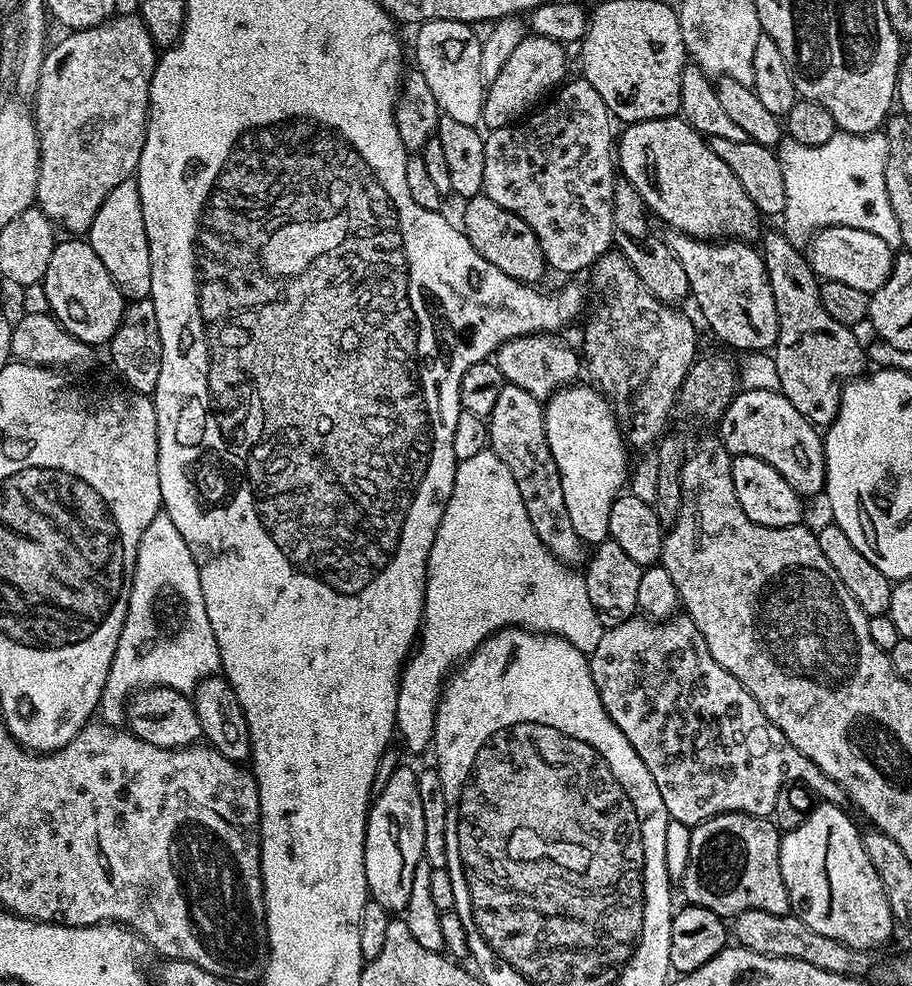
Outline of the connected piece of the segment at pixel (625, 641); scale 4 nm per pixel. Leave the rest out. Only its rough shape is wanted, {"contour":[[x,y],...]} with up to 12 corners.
{"contour":[[687,614],[588,665],[671,819],[846,797]]}

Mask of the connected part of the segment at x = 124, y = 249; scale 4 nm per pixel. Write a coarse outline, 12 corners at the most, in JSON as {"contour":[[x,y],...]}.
{"contour":[[135,179],[94,214],[86,239],[125,301],[146,300],[150,246]]}

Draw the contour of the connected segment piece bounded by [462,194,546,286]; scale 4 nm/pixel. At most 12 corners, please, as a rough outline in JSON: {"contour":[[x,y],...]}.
{"contour":[[483,194],[463,201],[470,245],[522,284],[546,273],[534,230]]}

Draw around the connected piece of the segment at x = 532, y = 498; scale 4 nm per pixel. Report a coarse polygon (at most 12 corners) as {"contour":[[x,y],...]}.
{"contour":[[505,383],[486,419],[534,534],[561,564],[590,548],[566,514],[544,404]]}

